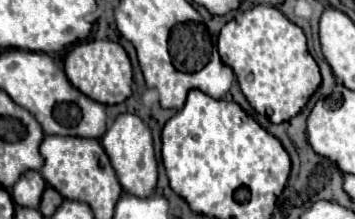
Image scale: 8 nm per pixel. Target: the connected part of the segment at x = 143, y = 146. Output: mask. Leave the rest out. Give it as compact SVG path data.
M121 113L113 125L101 137L101 145L111 159L111 165L117 173L117 179L123 191L139 197L149 197L157 185L157 161L153 153L153 139L149 127L133 113Z

